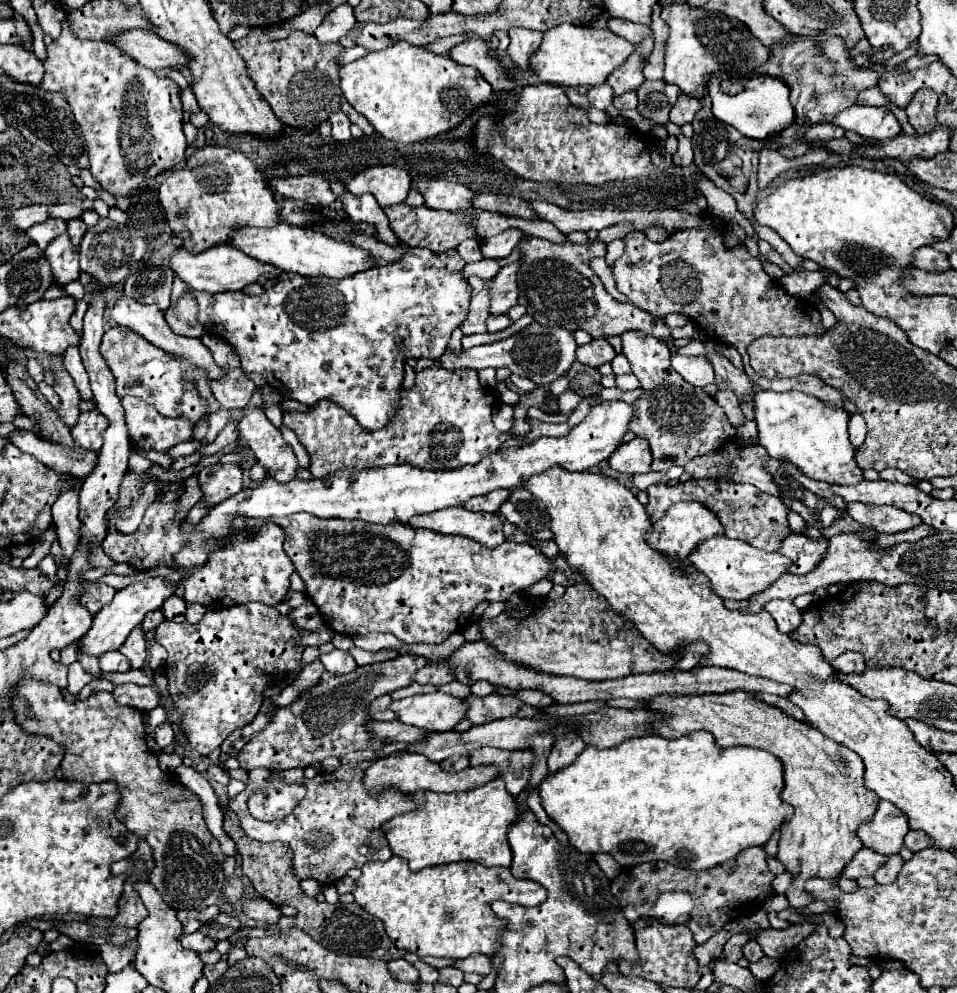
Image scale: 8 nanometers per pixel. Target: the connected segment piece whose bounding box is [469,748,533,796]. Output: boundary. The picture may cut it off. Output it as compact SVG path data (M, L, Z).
M483 748L483 750L475 750L473 756L469 756L471 766L495 766L499 770L499 778L505 782L505 788L509 794L519 796L521 790L527 784L529 778L529 766L531 766L533 756L529 752L507 752L507 750L495 750L495 748Z

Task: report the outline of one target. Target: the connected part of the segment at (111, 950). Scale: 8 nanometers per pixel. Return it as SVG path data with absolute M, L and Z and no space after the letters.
M131 942L127 946L115 946L115 944L99 946L99 954L111 974L129 966L131 960L135 958L135 952L137 952L137 942Z

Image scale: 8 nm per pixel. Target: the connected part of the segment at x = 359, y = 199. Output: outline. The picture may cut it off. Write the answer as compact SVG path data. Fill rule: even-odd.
M345 190L343 196L339 196L349 218L355 222L373 222L377 228L377 236L381 242L387 242L391 246L397 246L399 240L395 238L395 234L389 228L387 216L383 212L383 208L375 202L375 198L371 198L371 194L361 194L361 196L353 196L349 190Z

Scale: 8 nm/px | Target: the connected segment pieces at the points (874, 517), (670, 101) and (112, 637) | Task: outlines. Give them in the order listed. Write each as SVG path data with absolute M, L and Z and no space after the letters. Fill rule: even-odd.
M851 502L847 504L847 512L863 526L873 526L877 532L893 534L903 532L909 528L915 528L921 524L921 518L915 514L909 514L905 510L893 508L893 506L873 506L873 504L861 504Z
M645 80L639 90L639 106L637 110L641 116L657 122L657 124L667 124L669 120L669 110L677 102L679 88L675 84L667 84L663 80Z
M147 578L143 582L135 582L135 584L129 584L127 588L115 592L113 600L107 602L107 606L103 606L95 618L93 618L93 624L91 628L87 630L87 634L81 638L81 652L87 654L87 656L95 656L99 658L101 654L109 652L109 650L119 650L123 646L123 642L127 640L129 632L139 624L143 622L145 614L151 612L151 610L157 610L163 600L167 600L171 594L175 592L173 584L167 580L167 578Z

